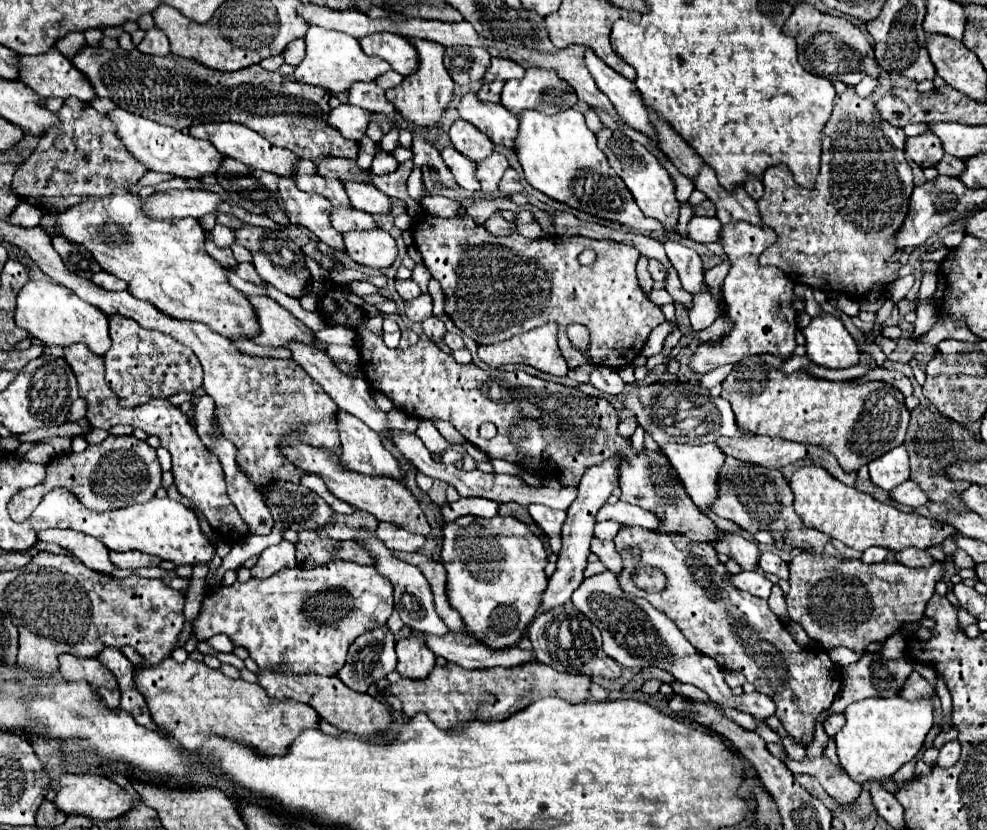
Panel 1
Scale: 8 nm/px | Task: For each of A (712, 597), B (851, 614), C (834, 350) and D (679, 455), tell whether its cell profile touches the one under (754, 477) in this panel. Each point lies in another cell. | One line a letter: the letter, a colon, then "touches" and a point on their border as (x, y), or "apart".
A: apart
B: touches (812, 549)
C: apart
D: touches (717, 482)

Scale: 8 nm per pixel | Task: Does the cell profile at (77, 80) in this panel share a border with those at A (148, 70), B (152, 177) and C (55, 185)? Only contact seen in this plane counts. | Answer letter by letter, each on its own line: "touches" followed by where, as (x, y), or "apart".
A: touches (84, 76)
B: apart
C: touches (77, 98)

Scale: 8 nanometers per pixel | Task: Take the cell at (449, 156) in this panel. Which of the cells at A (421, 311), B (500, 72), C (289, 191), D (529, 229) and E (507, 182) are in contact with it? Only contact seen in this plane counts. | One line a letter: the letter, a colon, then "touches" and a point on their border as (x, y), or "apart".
A: apart
B: apart
C: apart
D: apart
E: apart

